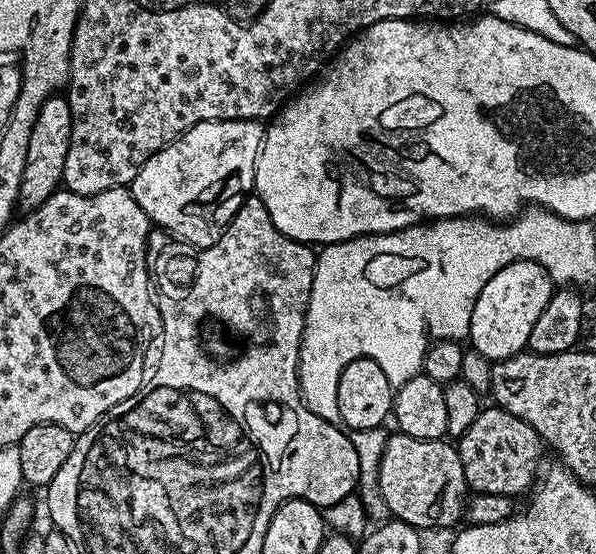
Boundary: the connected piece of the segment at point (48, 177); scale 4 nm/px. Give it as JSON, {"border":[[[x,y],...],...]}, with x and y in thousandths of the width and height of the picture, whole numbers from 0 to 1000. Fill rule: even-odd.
{"border":[[[109,170],[84,171],[74,190],[67,190],[67,204],[60,211],[60,226],[54,226],[54,247],[47,247],[47,269],[44,271],[44,296],[34,327],[30,356],[35,372],[44,377],[65,374],[74,361],[87,356],[92,345],[106,336],[107,289],[114,285],[114,255],[121,255],[121,197]]]}

